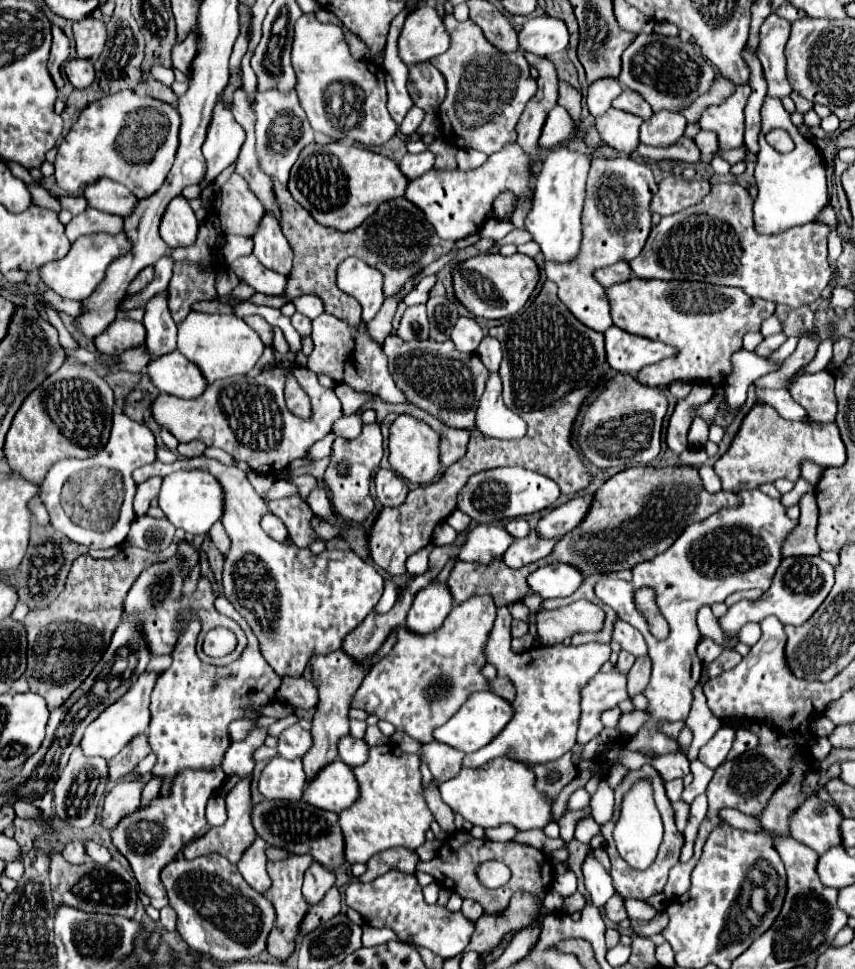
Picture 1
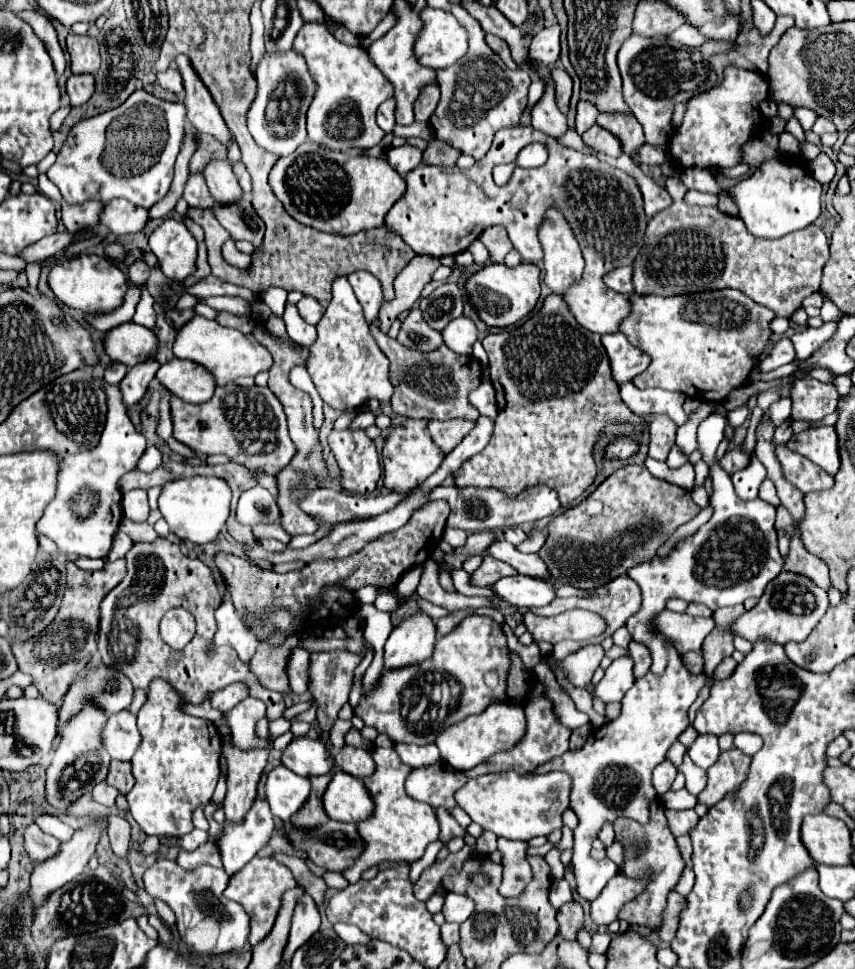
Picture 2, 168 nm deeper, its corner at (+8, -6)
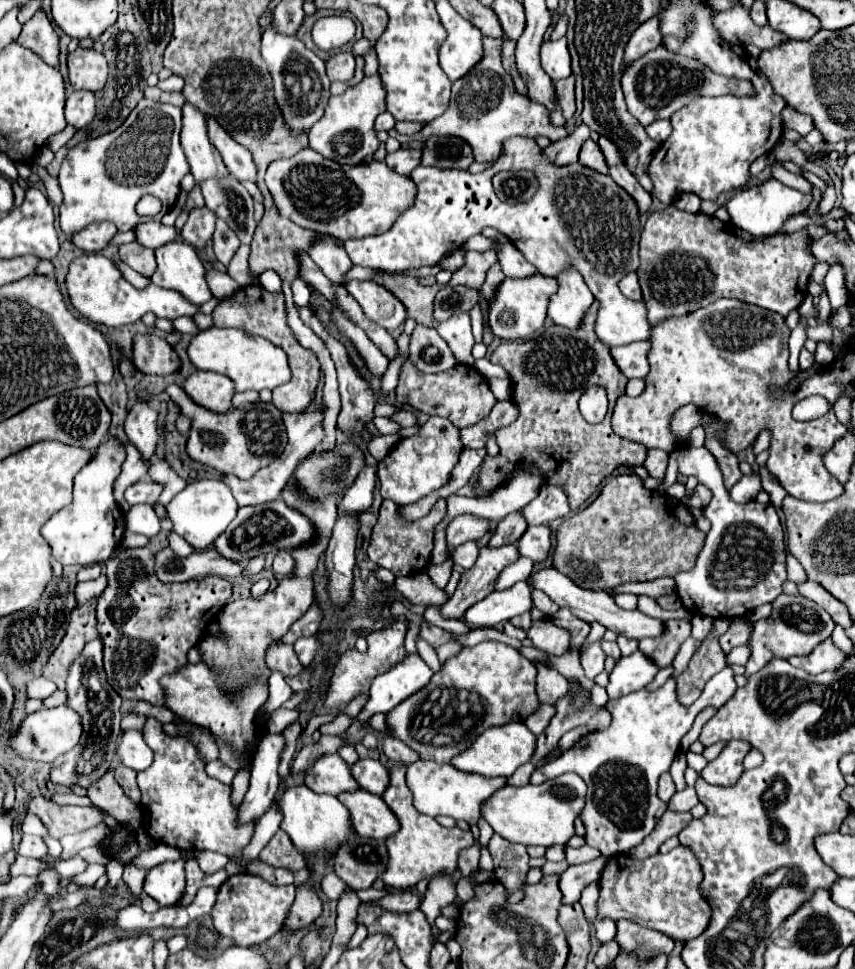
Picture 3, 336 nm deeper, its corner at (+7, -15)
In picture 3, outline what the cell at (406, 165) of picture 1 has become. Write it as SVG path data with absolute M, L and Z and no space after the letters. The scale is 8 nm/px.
M400 148L400 150L396 150L396 152L386 154L384 162L386 162L392 170L396 170L398 174L408 176L408 174L420 164L420 156L422 156L422 152L416 150L416 148Z

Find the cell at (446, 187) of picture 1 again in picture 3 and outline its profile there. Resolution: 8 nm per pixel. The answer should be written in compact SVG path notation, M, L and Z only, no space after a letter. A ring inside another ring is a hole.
M510 138L504 142L504 152L496 160L496 166L484 170L480 174L470 174L468 170L460 168L434 168L434 166L418 166L412 170L410 178L418 186L418 198L412 208L408 208L394 226L378 236L368 236L360 240L346 240L344 248L352 264L376 268L376 270L406 270L406 268L420 268L420 266L436 266L452 248L460 248L470 236L480 234L484 226L494 226L502 230L510 242L526 256L530 264L538 268L538 272L545 276L558 276L564 268L576 268L590 292L596 300L600 300L598 320L596 320L596 334L606 346L622 346L636 340L650 338L650 322L646 318L646 306L642 302L628 300L620 290L618 282L628 272L636 272L638 268L638 242L640 242L640 216L636 202L632 196L624 192L610 176L600 174L592 168L584 168L582 164L572 166L554 166L550 164L542 150L536 146L532 138ZM500 170L534 170L540 180L540 188L530 200L518 204L506 204L498 200L492 188L492 176Z

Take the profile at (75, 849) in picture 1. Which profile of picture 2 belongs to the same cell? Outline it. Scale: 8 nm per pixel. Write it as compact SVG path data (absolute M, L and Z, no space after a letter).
M31 823L25 829L25 849L33 863L43 863L43 859L51 859L53 855L57 855L59 847L61 847L61 841L55 839L53 835L37 831L35 823Z

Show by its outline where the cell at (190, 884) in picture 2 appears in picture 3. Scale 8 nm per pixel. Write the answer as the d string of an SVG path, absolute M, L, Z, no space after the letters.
M162 862L148 870L144 892L152 896L160 906L172 906L184 892L184 862Z

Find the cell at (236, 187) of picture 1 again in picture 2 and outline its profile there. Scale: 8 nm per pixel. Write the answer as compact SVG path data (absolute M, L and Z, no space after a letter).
M211 161L203 169L203 173L207 179L207 187L211 191L211 197L215 199L217 205L237 203L243 197L243 189L227 161Z

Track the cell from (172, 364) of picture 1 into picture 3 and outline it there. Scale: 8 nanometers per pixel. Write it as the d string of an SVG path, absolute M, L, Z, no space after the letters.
M200 370L194 372L184 382L182 388L196 404L216 414L228 412L232 408L232 398L236 394L234 384L232 380L228 380L228 376L220 376L216 372L200 372Z

